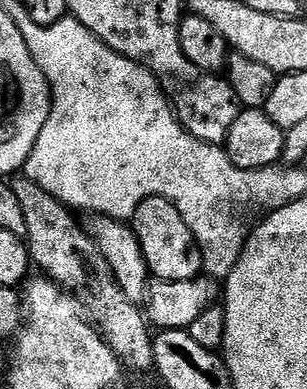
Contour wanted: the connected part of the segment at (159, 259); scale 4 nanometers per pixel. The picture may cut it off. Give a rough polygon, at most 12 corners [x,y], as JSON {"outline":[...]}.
{"outline":[[146,198],[133,229],[160,282],[200,277],[203,254],[175,203]]}

